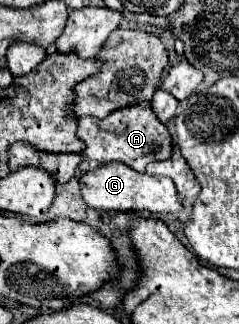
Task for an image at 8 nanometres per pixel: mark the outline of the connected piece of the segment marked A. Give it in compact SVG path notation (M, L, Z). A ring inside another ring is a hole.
M135 103L131 107L123 107L119 111L113 111L105 119L95 117L83 117L79 119L77 137L85 141L83 155L97 163L109 163L109 161L121 161L129 165L131 169L143 173L145 165L151 161L165 161L171 157L173 141L163 123L159 123L151 103Z

